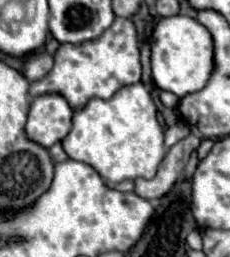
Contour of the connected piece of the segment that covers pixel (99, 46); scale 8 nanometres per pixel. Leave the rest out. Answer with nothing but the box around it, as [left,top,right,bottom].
[29,18,141,110]

